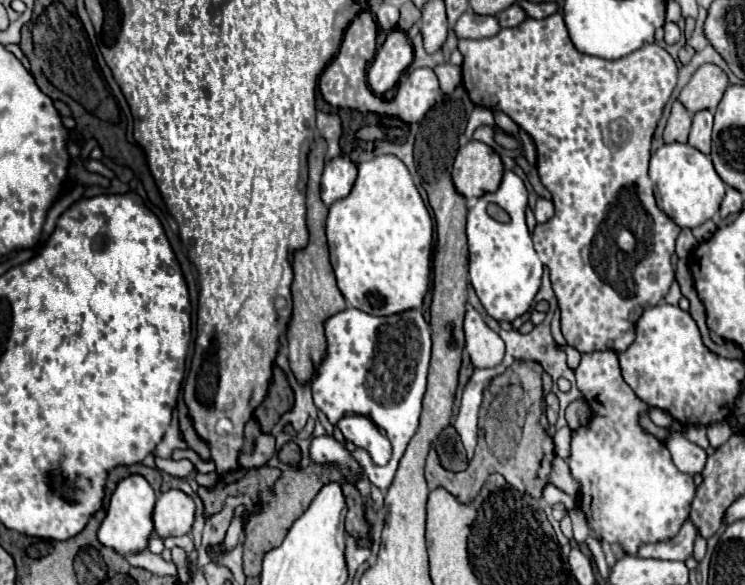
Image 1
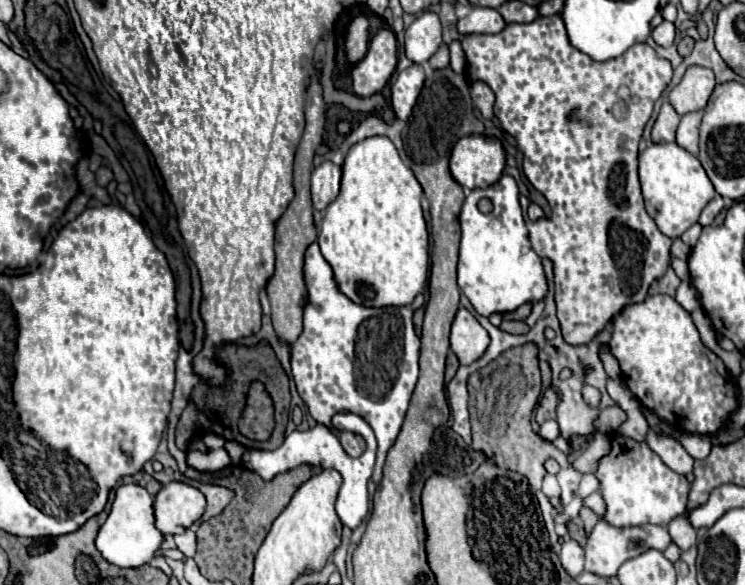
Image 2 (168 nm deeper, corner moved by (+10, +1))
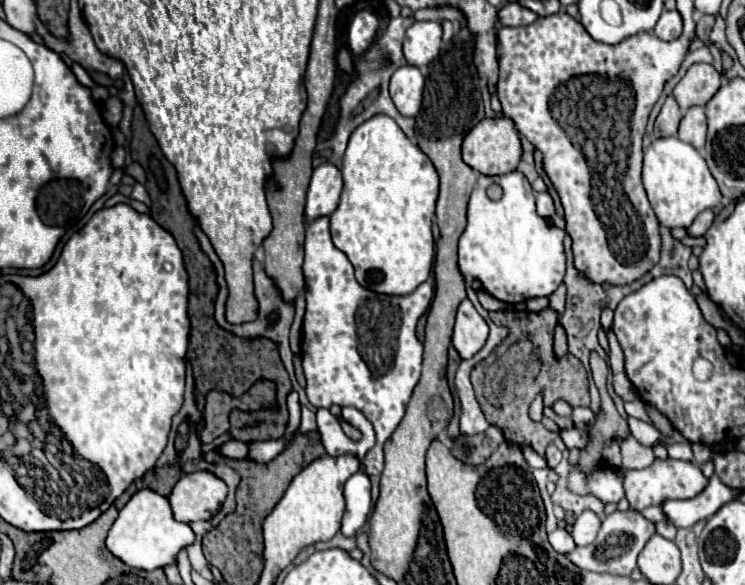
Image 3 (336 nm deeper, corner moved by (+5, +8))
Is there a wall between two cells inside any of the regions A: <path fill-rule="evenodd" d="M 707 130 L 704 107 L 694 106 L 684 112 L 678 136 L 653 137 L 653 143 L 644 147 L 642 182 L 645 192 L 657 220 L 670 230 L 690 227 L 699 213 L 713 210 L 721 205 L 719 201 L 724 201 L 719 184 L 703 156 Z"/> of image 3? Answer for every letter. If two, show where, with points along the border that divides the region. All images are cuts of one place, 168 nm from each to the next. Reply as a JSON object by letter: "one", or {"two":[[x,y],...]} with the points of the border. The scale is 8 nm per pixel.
{"A":{"two":[[677,136],[690,144],[702,151]]}}

